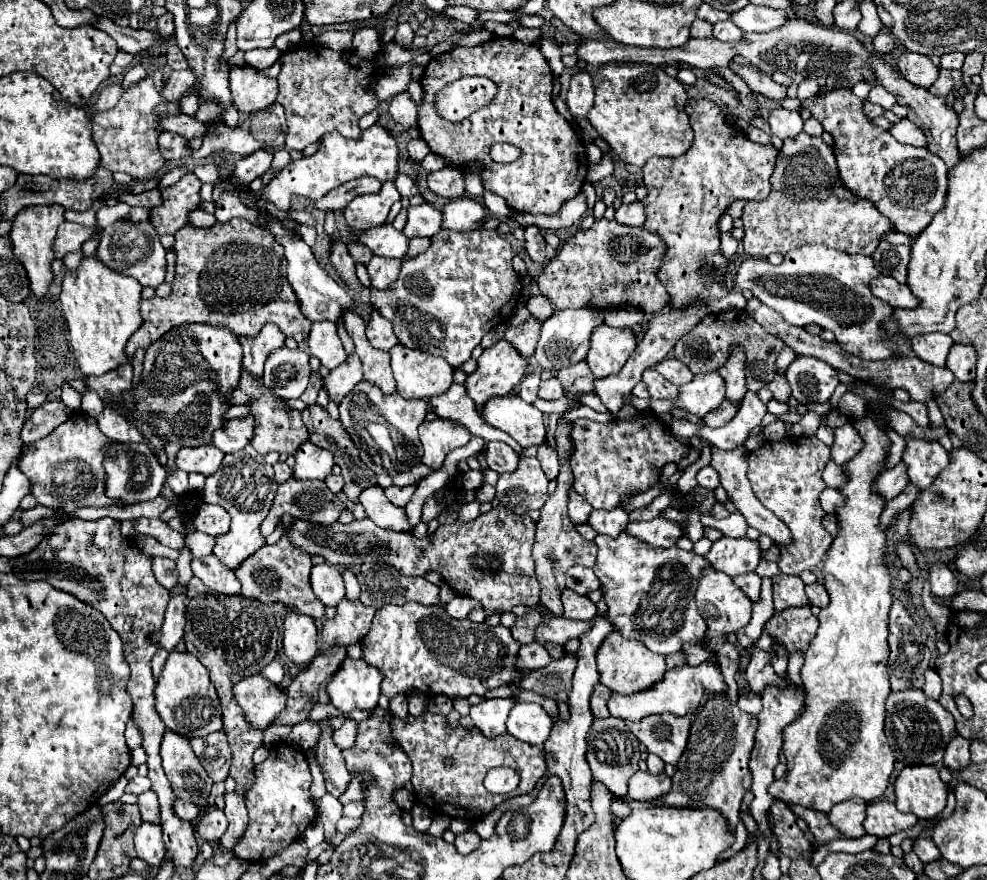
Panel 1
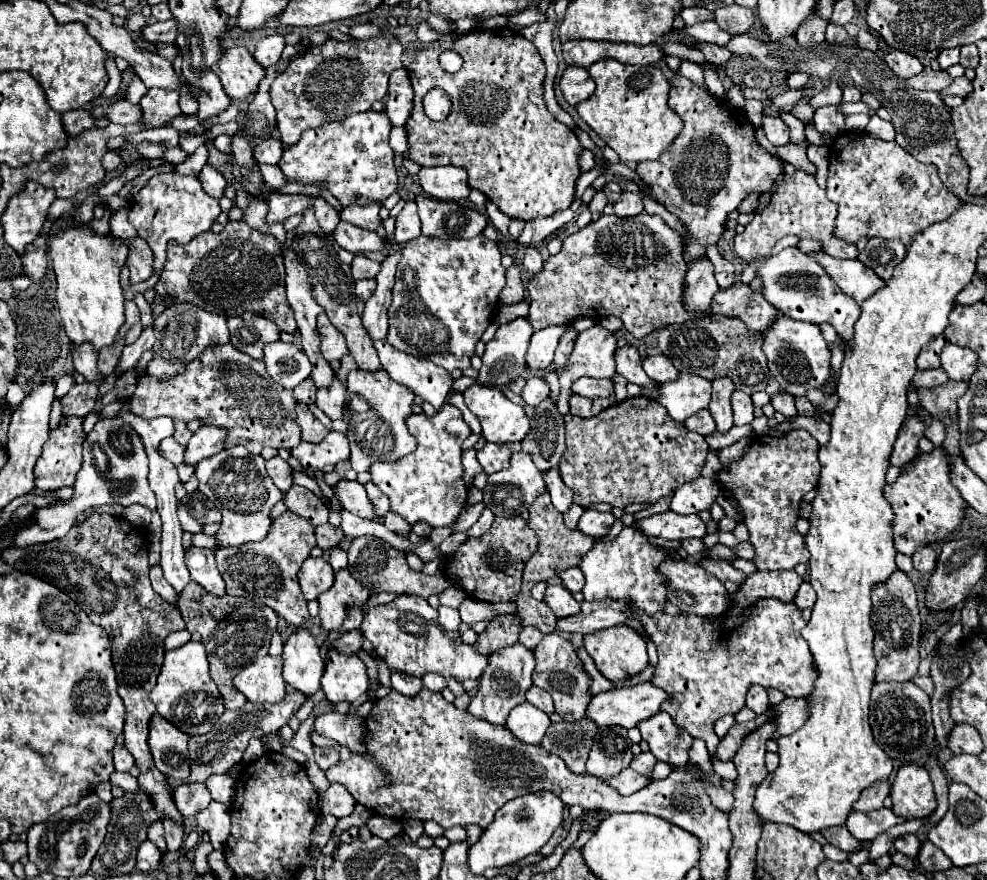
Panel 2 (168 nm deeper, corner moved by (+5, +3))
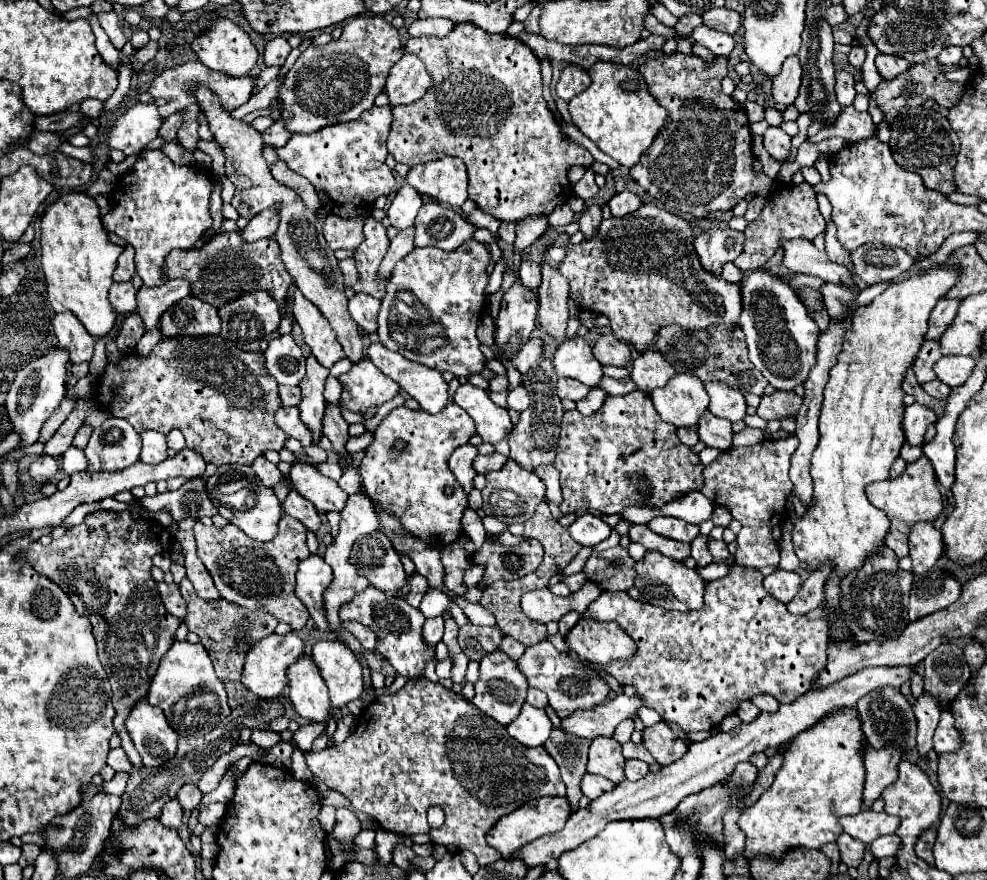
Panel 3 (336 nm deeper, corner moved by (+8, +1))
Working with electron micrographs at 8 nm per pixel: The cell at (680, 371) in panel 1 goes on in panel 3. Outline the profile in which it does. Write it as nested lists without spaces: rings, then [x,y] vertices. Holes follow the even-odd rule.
[[[644,350],[632,364],[630,376],[638,384],[638,390],[650,394],[654,388],[662,388],[676,370],[672,364],[664,360],[664,356],[658,350]]]

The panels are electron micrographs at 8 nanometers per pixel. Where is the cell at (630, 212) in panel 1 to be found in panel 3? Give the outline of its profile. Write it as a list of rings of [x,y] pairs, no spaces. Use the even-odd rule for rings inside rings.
[[[628,190],[614,194],[608,202],[612,216],[626,216],[628,212],[634,212],[636,208],[640,208],[640,204],[642,204],[640,196],[636,196],[634,192],[628,192]]]

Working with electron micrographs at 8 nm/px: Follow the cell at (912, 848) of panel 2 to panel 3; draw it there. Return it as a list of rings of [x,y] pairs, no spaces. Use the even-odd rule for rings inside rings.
[[[892,834],[892,836],[880,836],[880,838],[876,838],[876,840],[868,846],[868,850],[872,852],[874,858],[896,856],[898,848],[900,848],[900,838],[898,838],[896,834]]]

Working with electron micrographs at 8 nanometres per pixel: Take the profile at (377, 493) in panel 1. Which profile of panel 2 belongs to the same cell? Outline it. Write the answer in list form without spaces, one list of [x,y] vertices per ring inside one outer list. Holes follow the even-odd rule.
[[[341,480],[335,486],[335,494],[341,502],[341,506],[345,510],[349,510],[351,514],[359,516],[359,518],[367,518],[367,520],[381,520],[367,496],[367,490],[361,482],[357,480]]]

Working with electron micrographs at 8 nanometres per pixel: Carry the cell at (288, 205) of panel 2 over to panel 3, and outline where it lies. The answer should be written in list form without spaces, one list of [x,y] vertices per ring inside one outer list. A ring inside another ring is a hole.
[[[268,208],[268,212],[260,212],[260,216],[254,216],[246,228],[240,230],[242,240],[256,242],[262,238],[272,238],[276,232],[276,208]]]

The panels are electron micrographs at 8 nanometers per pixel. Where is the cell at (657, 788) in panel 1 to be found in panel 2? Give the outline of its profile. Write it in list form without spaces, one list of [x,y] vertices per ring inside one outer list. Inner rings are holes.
[[[627,768],[627,770],[621,770],[621,774],[613,780],[605,780],[607,784],[611,784],[615,790],[619,790],[619,794],[623,796],[629,796],[637,790],[641,790],[643,786],[647,786],[651,782],[649,776],[643,776],[643,774],[637,774],[633,768]]]

